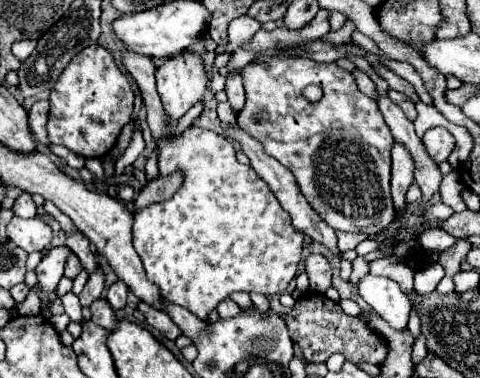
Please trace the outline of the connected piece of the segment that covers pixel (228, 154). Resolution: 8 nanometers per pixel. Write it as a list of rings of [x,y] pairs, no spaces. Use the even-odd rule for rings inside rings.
[[[123,49],[121,61],[141,91],[147,109],[147,123],[159,145],[159,173],[171,175],[171,171],[183,171],[185,177],[181,189],[169,201],[161,201],[135,211],[133,247],[141,257],[145,277],[161,289],[161,295],[167,301],[189,309],[199,319],[205,319],[209,311],[213,311],[233,291],[285,293],[289,281],[297,275],[303,247],[303,235],[293,229],[289,213],[279,205],[267,183],[257,177],[253,167],[241,165],[235,159],[235,149],[223,135],[199,127],[189,127],[177,139],[169,139],[173,127],[163,113],[161,99],[155,89],[157,65],[151,57],[131,53],[129,49]]]

